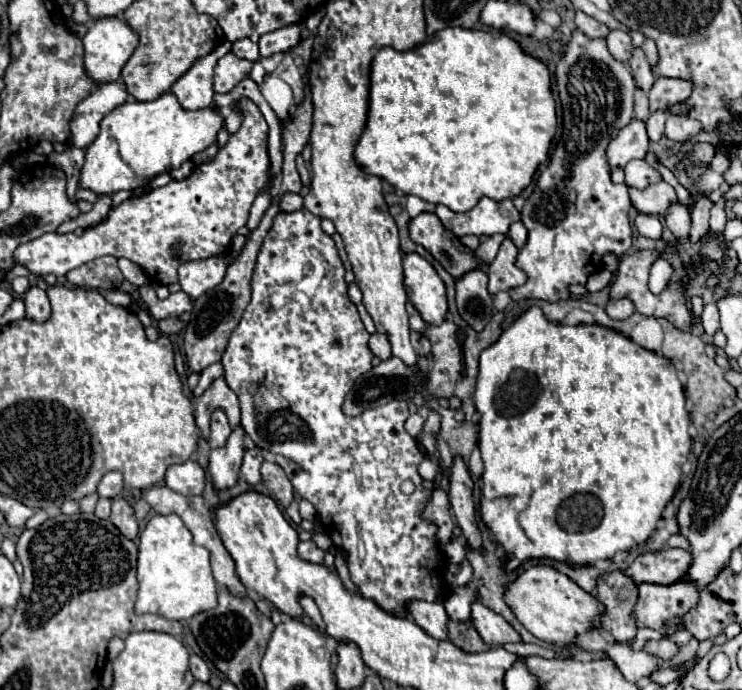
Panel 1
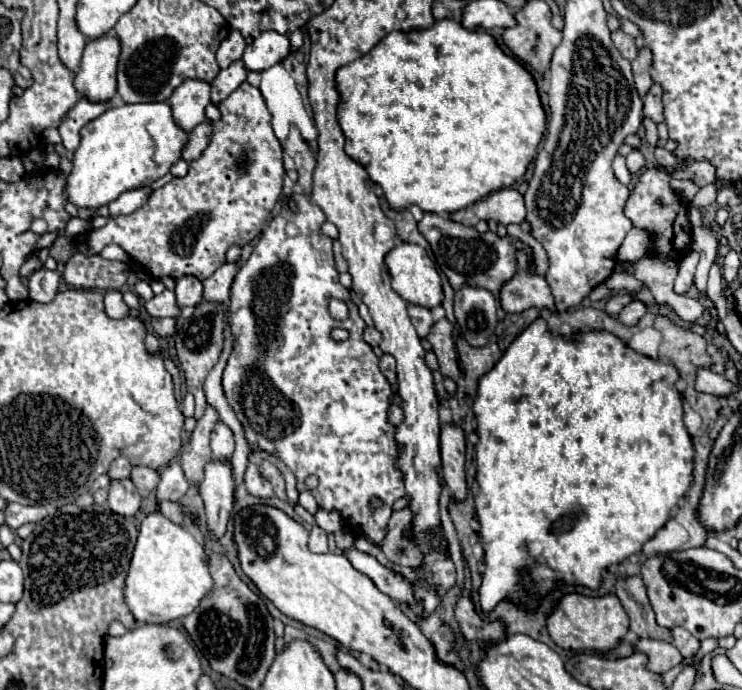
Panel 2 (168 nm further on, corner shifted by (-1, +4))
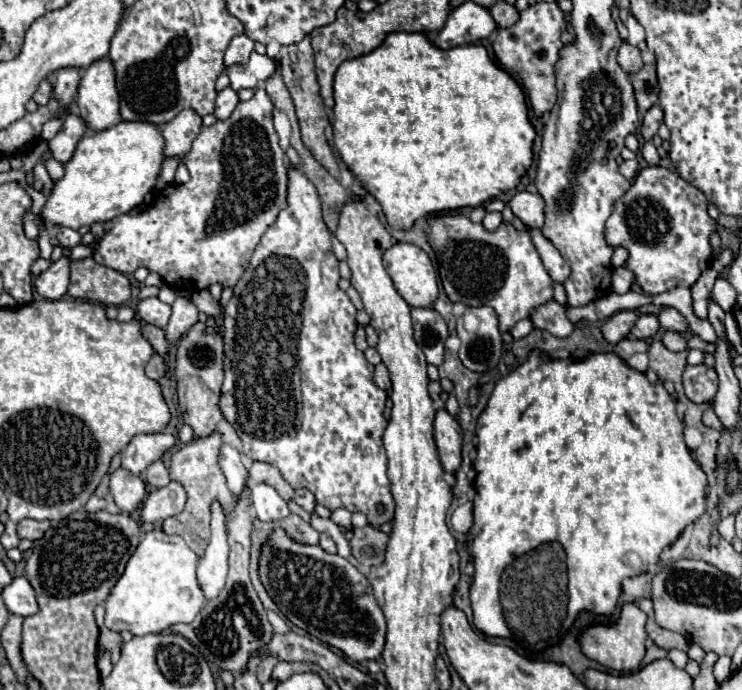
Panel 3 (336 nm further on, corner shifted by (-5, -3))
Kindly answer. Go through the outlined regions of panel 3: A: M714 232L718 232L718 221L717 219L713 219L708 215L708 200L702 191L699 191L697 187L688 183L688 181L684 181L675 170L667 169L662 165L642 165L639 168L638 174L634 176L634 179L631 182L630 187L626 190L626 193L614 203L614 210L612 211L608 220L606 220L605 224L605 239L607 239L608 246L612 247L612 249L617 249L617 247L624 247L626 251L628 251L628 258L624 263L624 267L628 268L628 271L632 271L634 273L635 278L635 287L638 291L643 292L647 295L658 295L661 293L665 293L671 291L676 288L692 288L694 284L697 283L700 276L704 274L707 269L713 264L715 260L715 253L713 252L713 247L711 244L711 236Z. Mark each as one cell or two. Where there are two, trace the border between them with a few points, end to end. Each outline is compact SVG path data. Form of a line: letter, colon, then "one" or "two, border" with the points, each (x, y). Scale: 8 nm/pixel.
A: one

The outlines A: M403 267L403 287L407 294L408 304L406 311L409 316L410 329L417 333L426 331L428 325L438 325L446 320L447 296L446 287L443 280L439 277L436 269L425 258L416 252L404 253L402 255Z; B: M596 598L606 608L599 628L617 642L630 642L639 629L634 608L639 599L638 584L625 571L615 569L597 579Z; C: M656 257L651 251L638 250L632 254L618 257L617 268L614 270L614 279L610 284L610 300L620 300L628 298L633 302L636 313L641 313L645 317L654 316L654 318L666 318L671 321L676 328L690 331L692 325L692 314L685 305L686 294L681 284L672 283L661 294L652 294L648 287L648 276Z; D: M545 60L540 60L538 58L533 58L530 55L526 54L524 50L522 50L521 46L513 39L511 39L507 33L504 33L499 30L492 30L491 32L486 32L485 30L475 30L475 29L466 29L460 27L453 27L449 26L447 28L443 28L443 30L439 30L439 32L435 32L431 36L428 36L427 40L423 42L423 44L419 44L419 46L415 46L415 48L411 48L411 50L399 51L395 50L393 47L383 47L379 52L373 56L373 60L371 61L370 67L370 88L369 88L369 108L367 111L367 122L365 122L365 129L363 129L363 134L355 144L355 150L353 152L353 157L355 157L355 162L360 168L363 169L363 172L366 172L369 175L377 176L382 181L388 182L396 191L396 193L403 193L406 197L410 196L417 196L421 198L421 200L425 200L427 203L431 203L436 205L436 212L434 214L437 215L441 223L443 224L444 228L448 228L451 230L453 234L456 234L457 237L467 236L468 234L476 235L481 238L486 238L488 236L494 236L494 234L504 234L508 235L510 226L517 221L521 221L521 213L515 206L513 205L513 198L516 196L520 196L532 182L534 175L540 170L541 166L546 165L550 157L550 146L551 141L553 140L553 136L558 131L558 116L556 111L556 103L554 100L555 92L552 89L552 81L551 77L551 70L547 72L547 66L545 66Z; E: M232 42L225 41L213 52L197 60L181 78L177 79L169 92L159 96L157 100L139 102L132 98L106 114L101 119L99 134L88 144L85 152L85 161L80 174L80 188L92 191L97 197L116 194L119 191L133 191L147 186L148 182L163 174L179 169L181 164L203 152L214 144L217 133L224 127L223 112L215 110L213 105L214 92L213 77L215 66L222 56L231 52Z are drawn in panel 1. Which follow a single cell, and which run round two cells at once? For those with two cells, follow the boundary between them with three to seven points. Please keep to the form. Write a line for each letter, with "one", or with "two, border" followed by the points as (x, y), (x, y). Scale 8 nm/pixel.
A: two, border (408, 302), (418, 313), (427, 325)
B: one
C: one
D: two, border (512, 198), (496, 200), (483, 196), (464, 212), (454, 212), (446, 205), (436, 205)
E: two, border (169, 91), (184, 109), (193, 110), (211, 107)

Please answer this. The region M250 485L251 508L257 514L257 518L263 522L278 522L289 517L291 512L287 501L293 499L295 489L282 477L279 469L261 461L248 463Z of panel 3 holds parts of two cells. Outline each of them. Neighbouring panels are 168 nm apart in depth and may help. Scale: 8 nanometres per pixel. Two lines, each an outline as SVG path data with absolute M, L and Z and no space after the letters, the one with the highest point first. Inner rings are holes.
M261 461L248 463L250 484L268 484L274 487L282 499L293 499L295 489L282 477L279 469Z
M250 484L251 508L263 522L278 522L289 517L291 512L287 501L280 497L274 487L268 484Z

